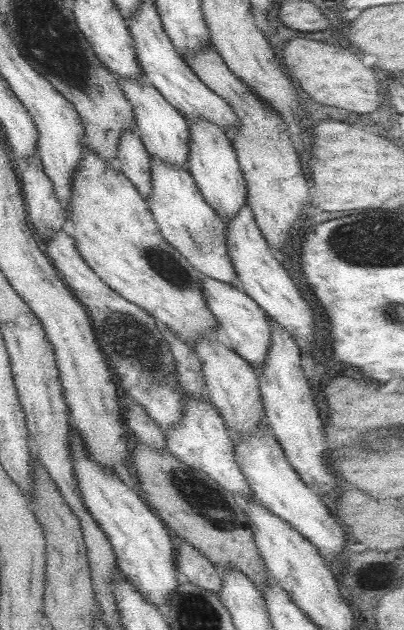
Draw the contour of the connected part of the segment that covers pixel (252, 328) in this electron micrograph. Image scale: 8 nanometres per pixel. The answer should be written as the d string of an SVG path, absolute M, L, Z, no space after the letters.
M205 276L201 277L200 283L206 307L216 320L217 338L258 373L261 366L265 364L263 360L269 350L270 330L264 311L244 292L231 287L230 284Z

